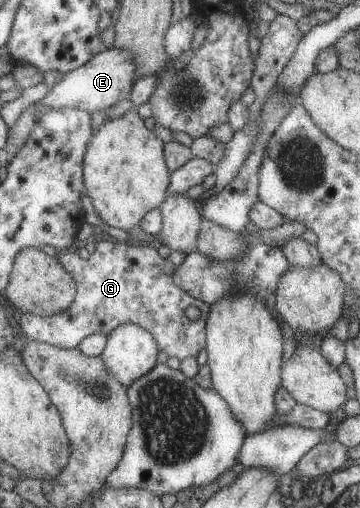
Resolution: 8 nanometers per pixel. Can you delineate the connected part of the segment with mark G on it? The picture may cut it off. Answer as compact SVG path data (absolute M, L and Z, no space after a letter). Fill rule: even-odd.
M107 240L95 243L94 253L88 259L71 250L58 255L67 272L78 282L78 296L62 313L48 317L24 313L19 324L27 340L73 348L79 347L81 342L94 334L110 335L122 324L135 323L155 335L162 352L180 361L197 357L208 345L207 325L211 305L195 298L174 281L176 266L155 248L133 246L125 240ZM189 306L199 309L195 320L185 314Z

